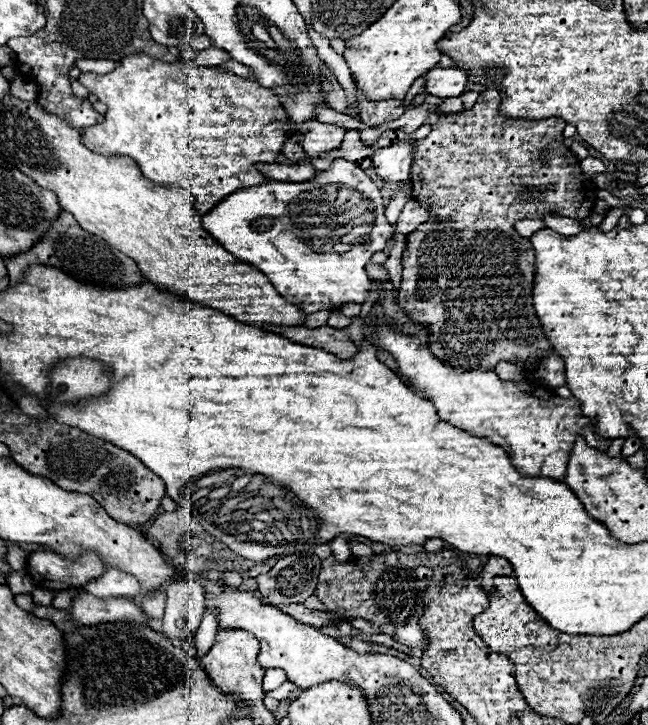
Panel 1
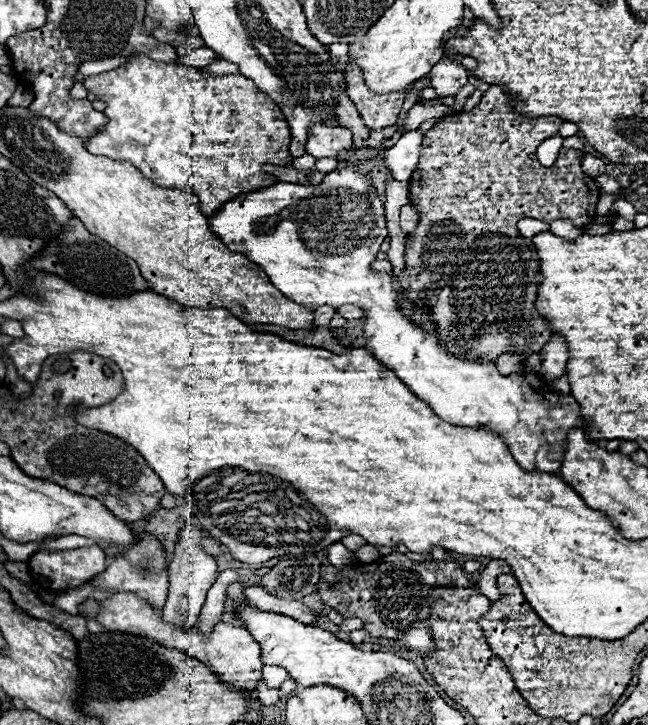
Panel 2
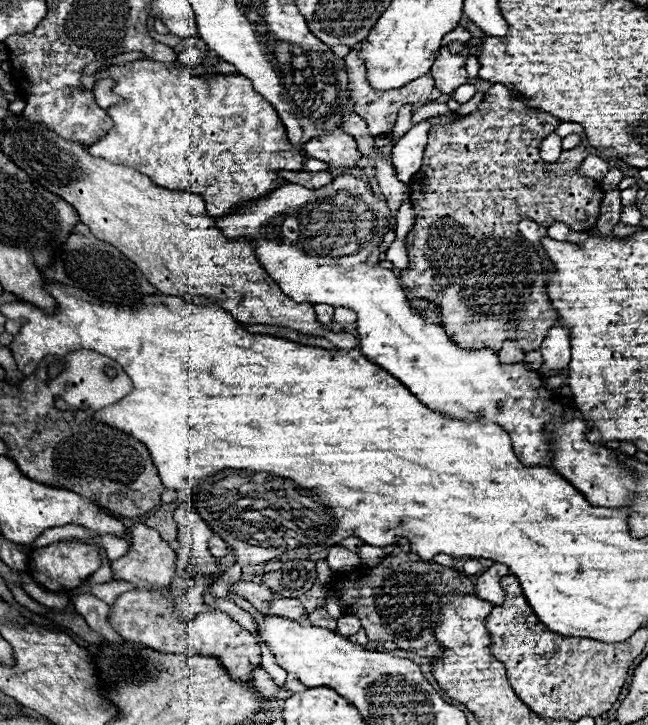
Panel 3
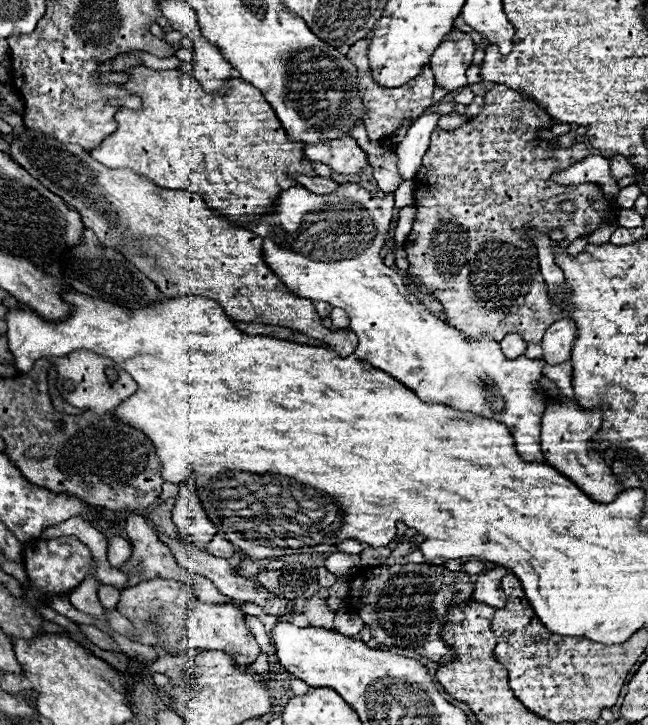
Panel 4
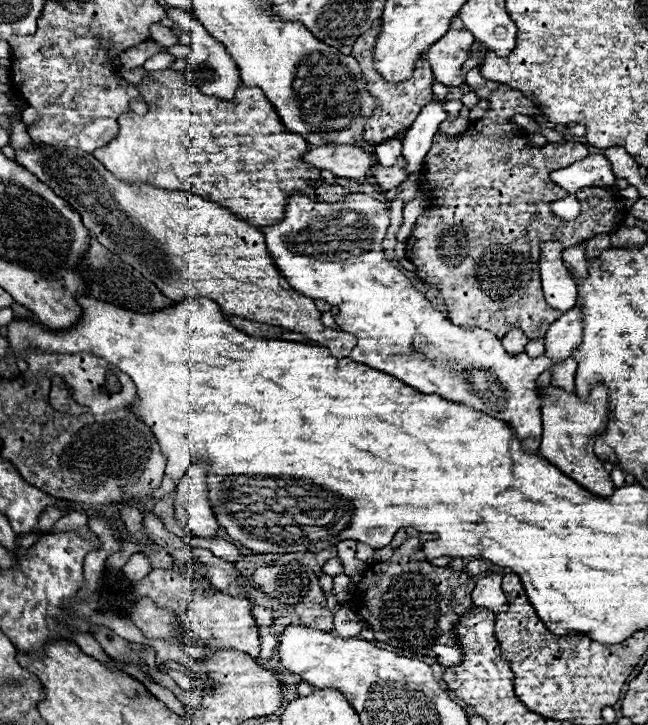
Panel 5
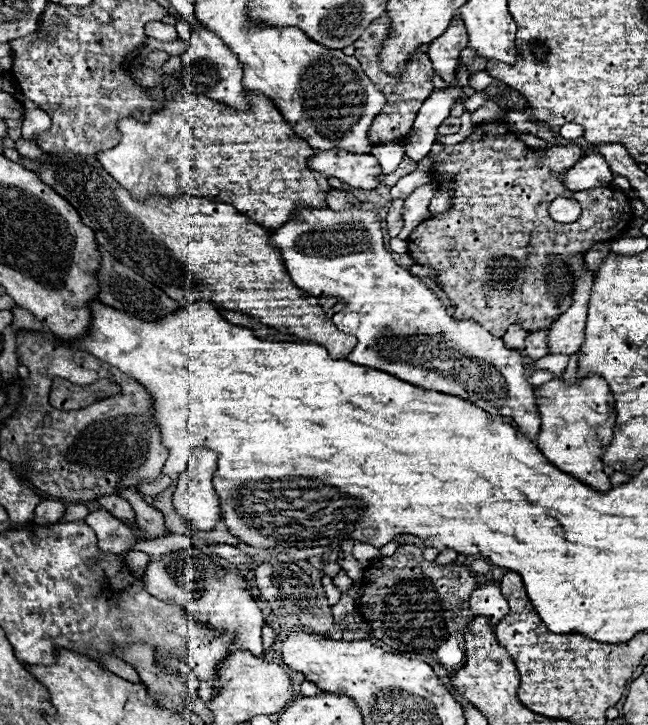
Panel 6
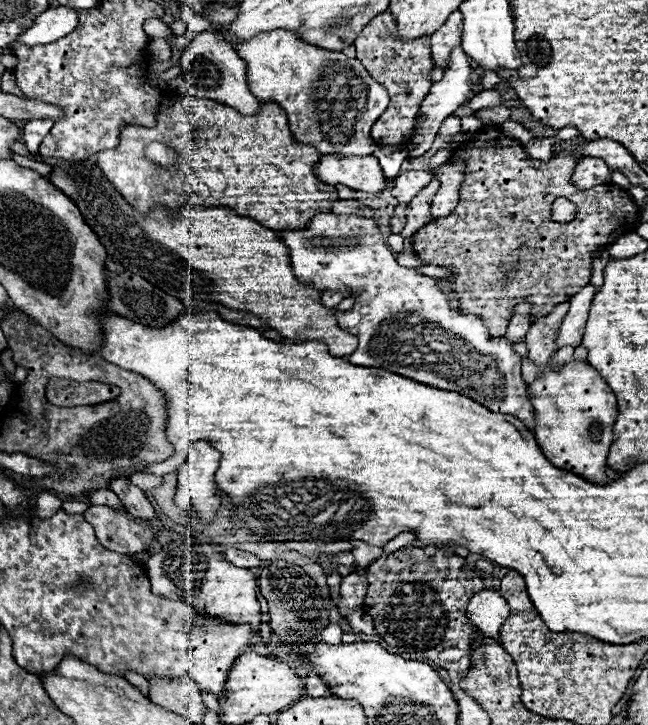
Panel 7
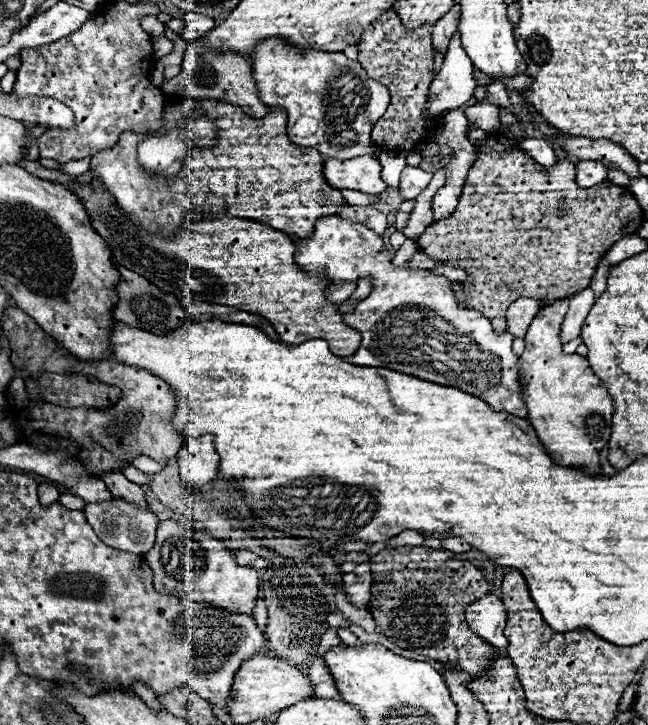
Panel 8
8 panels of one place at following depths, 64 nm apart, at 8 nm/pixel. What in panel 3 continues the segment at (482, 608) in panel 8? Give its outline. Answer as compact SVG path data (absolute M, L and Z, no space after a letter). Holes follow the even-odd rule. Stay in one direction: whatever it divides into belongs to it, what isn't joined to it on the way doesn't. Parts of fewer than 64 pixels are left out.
M494 562L484 574L478 576L478 582L476 582L476 594L488 602L492 602L494 606L498 602L504 600L504 592L500 588L500 578L510 574L510 570L498 562Z

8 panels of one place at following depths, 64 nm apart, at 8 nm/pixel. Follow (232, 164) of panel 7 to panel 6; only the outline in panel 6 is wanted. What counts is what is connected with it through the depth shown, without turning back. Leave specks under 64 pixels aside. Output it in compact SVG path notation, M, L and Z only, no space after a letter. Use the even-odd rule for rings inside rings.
M164 74L162 82L154 88L148 88L148 96L156 104L156 110L150 114L148 122L140 122L136 118L124 118L118 122L122 132L120 142L96 154L98 162L118 180L130 194L146 198L150 194L164 194L164 196L180 196L190 194L198 198L206 198L212 202L226 202L232 204L240 214L246 214L256 224L264 228L278 228L282 226L296 206L326 206L326 192L330 184L324 176L308 168L308 158L314 156L314 148L306 144L306 140L294 136L282 114L266 96L246 90L244 96L248 98L250 108L246 112L230 108L222 102L206 98L202 94L194 94L180 84L178 78ZM222 152L258 152L258 154L222 154Z

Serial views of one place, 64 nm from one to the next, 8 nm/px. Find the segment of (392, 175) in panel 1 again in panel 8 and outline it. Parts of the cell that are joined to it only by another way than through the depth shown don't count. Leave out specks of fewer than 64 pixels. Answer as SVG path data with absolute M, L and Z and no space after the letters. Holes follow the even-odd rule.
M456 34L448 46L448 54L444 56L444 62L442 62L442 68L440 72L436 74L436 78L432 80L430 84L430 96L428 96L428 102L426 102L426 110L430 112L430 124L426 126L422 138L418 140L416 144L416 150L414 152L422 152L432 140L434 140L434 128L436 128L436 122L440 118L444 118L450 110L456 110L460 108L464 102L468 102L474 94L474 88L476 88L476 82L474 82L474 66L470 62L470 58L466 56L462 44L460 44L460 34Z

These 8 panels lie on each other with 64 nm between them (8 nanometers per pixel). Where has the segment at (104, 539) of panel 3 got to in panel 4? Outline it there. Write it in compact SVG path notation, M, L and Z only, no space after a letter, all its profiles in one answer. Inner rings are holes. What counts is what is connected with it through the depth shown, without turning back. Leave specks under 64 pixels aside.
M108 534L106 540L108 540L108 562L114 568L122 566L130 558L130 554L132 554L130 542L124 540L124 538L120 538L120 536L112 536L112 534Z

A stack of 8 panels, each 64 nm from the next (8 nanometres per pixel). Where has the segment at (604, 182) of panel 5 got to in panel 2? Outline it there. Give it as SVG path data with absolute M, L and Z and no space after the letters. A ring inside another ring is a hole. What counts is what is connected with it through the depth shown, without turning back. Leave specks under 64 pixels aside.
M586 154L584 160L582 160L582 170L584 170L584 174L596 178L596 176L606 174L606 164L600 158L596 158L592 154Z

